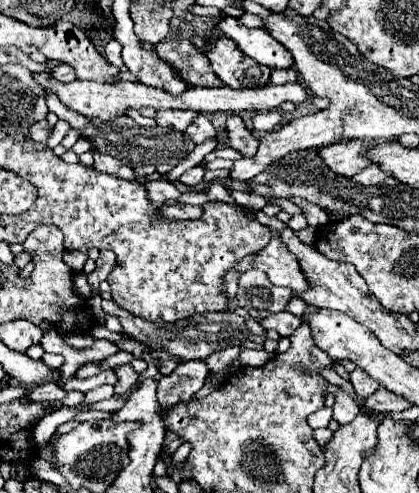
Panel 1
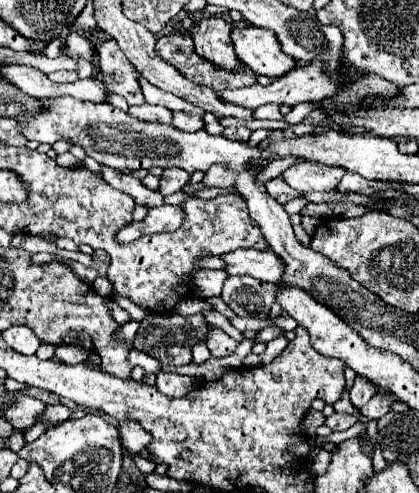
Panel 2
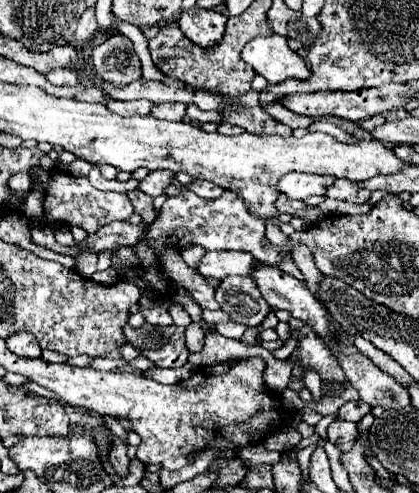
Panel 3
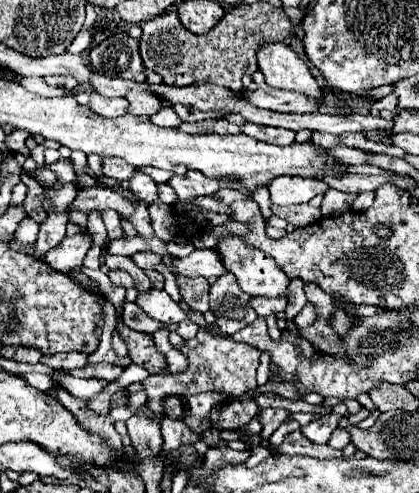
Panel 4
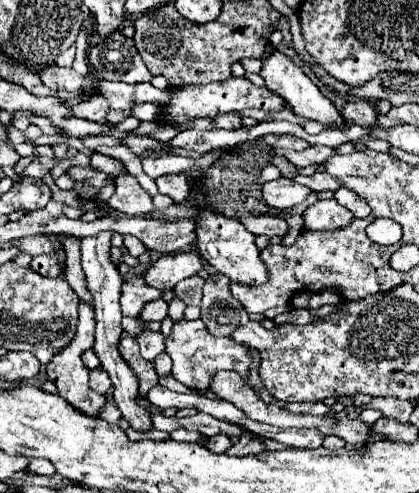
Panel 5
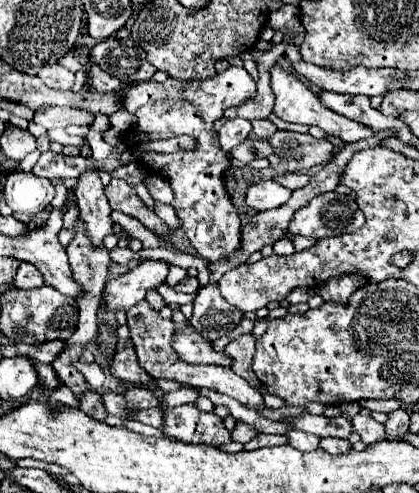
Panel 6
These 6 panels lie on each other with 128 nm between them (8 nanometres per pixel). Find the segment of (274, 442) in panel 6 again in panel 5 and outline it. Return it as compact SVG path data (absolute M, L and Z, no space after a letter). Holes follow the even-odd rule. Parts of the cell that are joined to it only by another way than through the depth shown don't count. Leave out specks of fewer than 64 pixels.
M239 426L242 428L242 436L240 439L226 454L228 456L246 456L246 454L258 454L258 452L262 452L262 450L266 450L266 444L254 434L254 432L250 432L250 430L246 430L244 426Z

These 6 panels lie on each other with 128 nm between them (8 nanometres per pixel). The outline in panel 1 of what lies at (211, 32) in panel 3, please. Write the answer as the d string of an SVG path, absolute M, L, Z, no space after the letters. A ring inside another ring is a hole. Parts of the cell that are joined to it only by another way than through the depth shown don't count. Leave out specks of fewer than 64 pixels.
M218 36L216 40L204 46L206 56L214 74L232 88L254 88L268 84L270 68L256 64L252 58L244 56L238 46L226 38Z

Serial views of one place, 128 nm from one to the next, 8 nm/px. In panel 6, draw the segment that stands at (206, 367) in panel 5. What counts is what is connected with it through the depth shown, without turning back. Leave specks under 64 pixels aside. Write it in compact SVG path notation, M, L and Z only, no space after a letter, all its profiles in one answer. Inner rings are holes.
M190 324L186 330L176 328L172 346L176 348L178 356L188 364L220 364L220 366L232 364L232 360L226 354L216 352L208 340L198 336L198 332L194 332Z

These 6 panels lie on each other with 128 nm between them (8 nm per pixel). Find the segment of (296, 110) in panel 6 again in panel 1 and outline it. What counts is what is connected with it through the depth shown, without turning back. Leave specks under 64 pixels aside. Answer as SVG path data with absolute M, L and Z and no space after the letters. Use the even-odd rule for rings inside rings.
M226 16L218 24L218 28L224 36L232 38L246 56L250 56L258 64L266 68L292 68L292 56L280 42L268 36L264 28L246 28L238 18L230 16Z

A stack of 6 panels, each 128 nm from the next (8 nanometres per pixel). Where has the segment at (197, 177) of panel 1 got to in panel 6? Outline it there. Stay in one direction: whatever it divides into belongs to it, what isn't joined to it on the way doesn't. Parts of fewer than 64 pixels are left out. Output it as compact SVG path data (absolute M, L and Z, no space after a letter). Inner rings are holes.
M112 178L110 184L104 188L104 192L106 192L108 204L110 204L112 210L118 210L118 212L124 212L128 216L138 218L148 230L152 230L160 238L168 238L172 234L170 228L152 210L148 210L140 202L140 198L134 192L134 186L126 184L124 180L114 180Z

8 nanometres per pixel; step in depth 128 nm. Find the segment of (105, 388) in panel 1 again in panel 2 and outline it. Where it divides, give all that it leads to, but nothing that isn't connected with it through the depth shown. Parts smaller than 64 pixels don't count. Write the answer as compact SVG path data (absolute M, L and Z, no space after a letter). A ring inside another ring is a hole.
M64 404L46 406L46 410L36 416L36 420L46 420L46 422L50 422L52 426L54 426L54 424L60 424L60 422L66 422L68 418L70 418L70 410L68 410Z

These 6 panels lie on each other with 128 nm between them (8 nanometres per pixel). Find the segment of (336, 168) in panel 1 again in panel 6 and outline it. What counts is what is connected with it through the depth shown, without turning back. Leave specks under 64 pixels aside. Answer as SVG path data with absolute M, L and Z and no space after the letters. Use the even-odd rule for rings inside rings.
M268 180L268 182L256 182L246 190L246 204L258 212L272 210L288 202L292 192L286 188L280 188L280 184Z

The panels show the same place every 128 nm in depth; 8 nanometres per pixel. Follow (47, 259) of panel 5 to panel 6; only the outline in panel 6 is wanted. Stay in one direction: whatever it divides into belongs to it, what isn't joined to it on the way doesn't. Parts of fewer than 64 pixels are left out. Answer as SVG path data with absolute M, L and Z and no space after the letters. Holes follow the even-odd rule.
M20 264L18 266L18 272L12 280L12 286L14 288L24 288L24 290L30 290L30 288L38 288L42 286L44 280L40 276L40 272L36 272L36 266L34 264Z

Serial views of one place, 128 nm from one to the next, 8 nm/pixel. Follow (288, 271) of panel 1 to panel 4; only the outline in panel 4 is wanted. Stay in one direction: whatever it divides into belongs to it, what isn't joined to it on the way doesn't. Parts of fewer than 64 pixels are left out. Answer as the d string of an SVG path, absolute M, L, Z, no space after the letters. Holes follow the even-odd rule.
M194 250L186 258L176 258L172 262L172 268L176 274L188 278L218 278L226 272L224 264L220 264L220 254L216 250Z

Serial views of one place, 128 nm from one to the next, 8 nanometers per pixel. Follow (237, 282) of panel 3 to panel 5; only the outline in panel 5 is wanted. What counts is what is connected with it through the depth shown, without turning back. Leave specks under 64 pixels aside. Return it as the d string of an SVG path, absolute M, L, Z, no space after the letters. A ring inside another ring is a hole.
M220 272L208 276L204 282L200 320L212 336L230 336L238 326L250 320L242 304L232 298L228 282L230 280Z

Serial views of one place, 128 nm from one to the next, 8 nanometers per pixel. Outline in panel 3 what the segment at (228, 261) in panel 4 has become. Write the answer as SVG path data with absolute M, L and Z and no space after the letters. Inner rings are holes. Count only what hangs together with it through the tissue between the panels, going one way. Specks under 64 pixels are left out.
M262 262L254 266L250 278L252 278L254 284L258 286L260 296L270 304L270 308L276 308L276 310L282 308L282 310L292 312L294 318L304 320L322 340L324 340L326 336L330 336L330 324L328 324L328 320L326 320L326 312L324 312L324 308L316 302L316 298L312 296L312 292L308 292L308 288L306 288L304 282L292 278L290 274L282 272L282 270L276 268L276 266L268 266L268 264L262 264Z

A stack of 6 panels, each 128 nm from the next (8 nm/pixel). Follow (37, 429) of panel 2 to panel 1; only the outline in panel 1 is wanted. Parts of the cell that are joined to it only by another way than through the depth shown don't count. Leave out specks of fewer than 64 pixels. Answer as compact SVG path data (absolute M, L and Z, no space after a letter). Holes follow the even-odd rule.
M90 410L90 411L84 411L78 414L72 420L77 422L85 422L85 421L110 419L110 416L112 416L112 414L113 413L110 413L110 412Z

